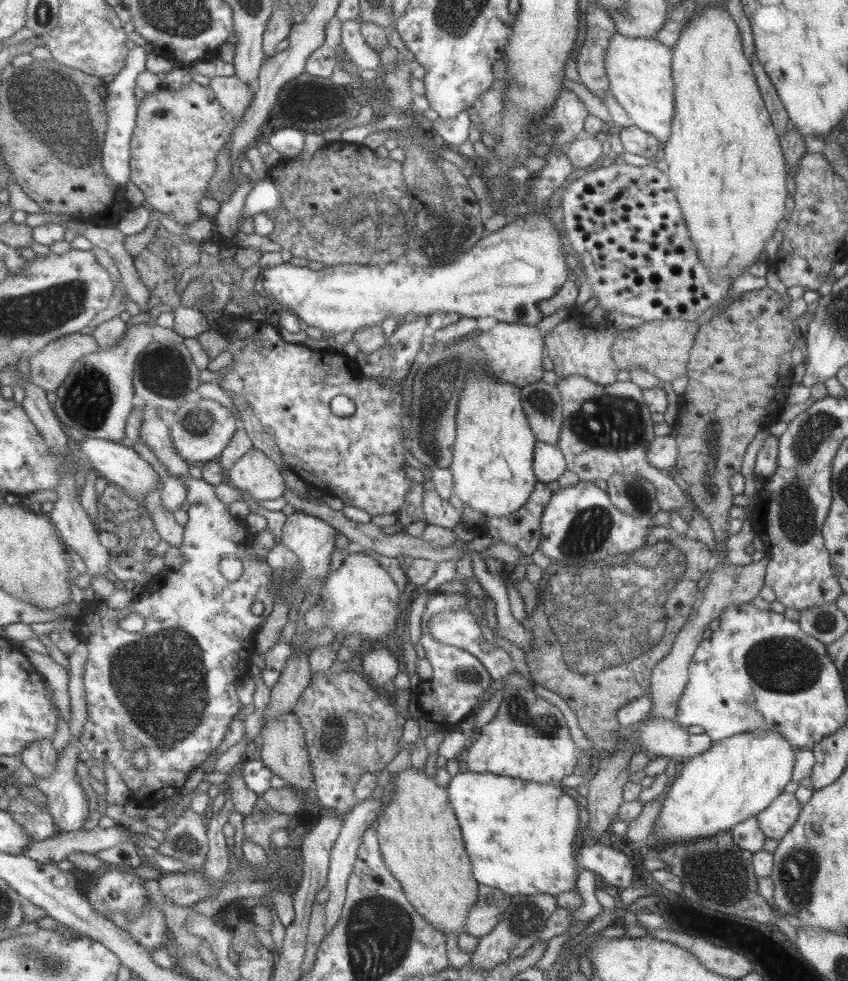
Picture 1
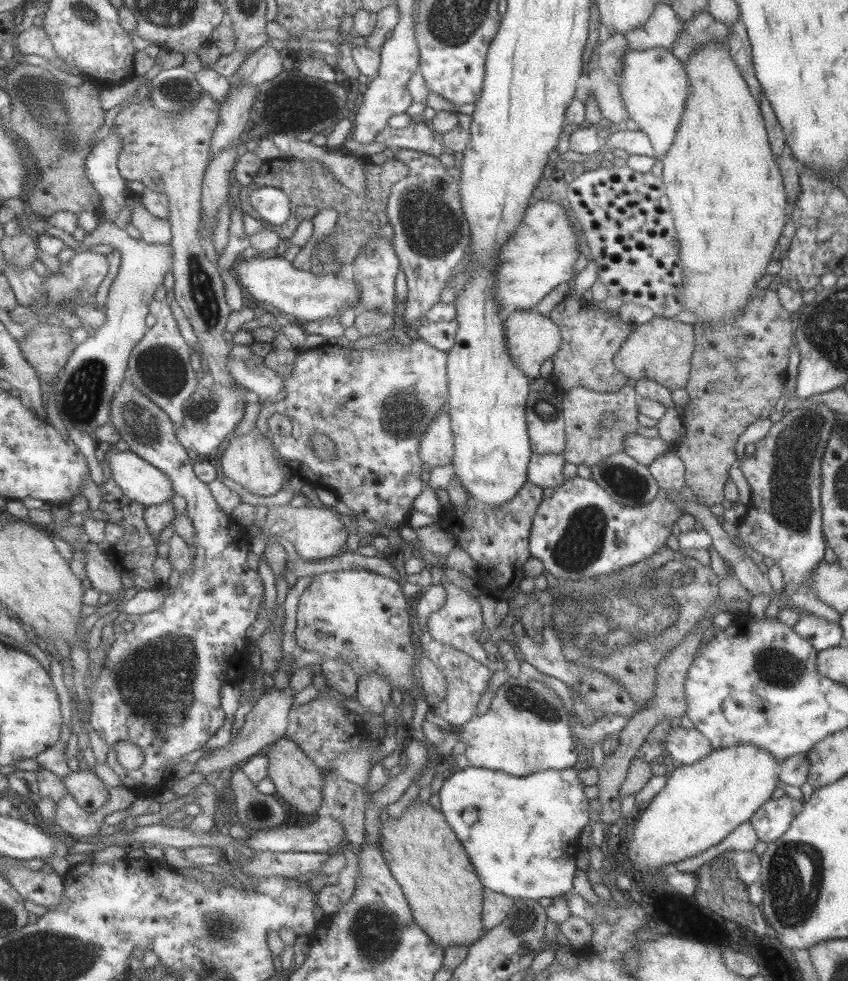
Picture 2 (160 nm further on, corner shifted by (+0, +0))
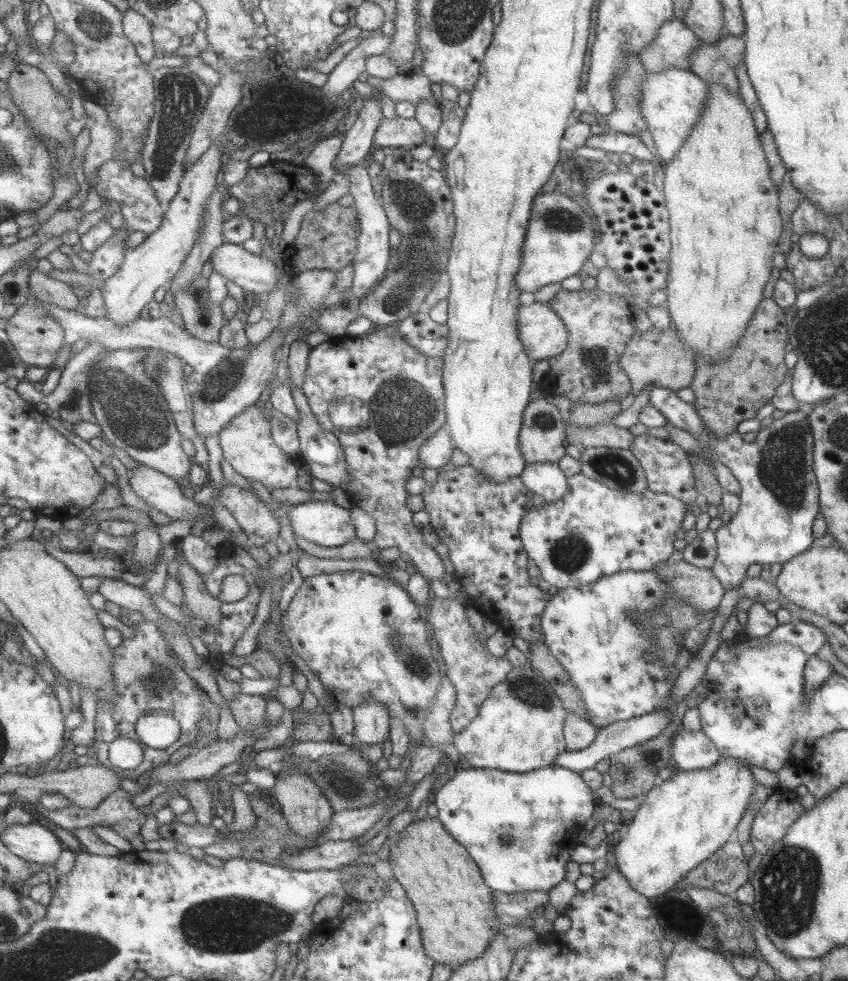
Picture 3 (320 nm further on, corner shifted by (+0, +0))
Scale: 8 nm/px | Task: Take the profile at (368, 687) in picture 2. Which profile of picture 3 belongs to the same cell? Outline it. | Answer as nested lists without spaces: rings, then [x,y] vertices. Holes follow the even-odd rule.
[[[365,701],[359,707],[355,707],[353,713],[355,745],[375,745],[382,748],[383,741],[388,737],[390,719],[387,709],[381,703]]]

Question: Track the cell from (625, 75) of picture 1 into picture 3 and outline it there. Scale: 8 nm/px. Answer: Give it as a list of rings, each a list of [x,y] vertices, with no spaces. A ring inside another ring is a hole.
[[[668,66],[659,72],[646,72],[641,81],[639,112],[647,124],[647,130],[655,144],[658,164],[671,163],[689,131],[695,127],[707,101],[707,84],[695,73],[685,68]]]

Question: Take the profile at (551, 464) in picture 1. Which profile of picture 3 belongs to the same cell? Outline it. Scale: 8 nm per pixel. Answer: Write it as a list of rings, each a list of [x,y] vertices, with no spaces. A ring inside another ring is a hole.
[[[558,463],[527,464],[518,477],[527,490],[541,496],[546,503],[557,502],[568,489]]]

